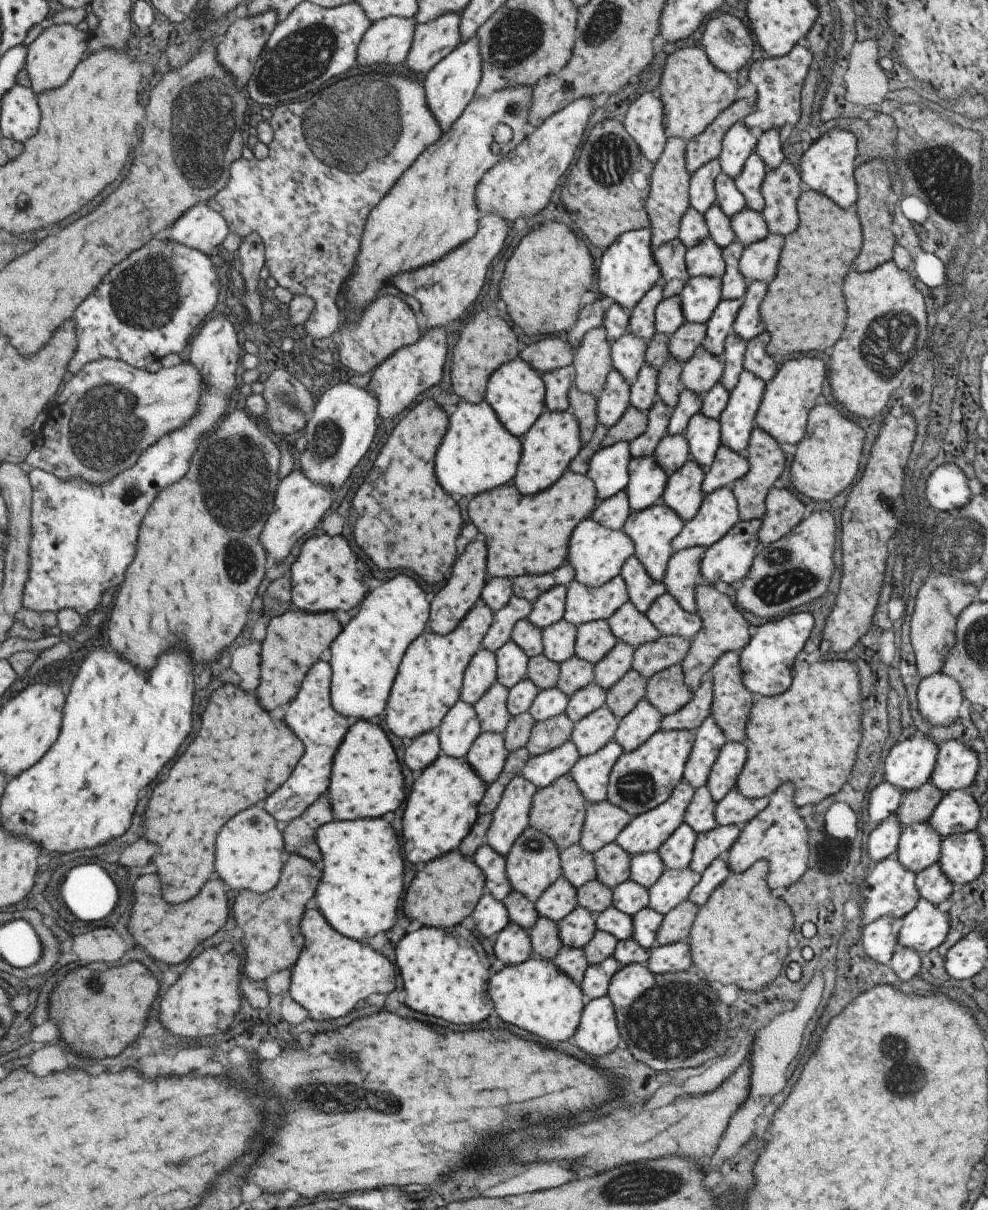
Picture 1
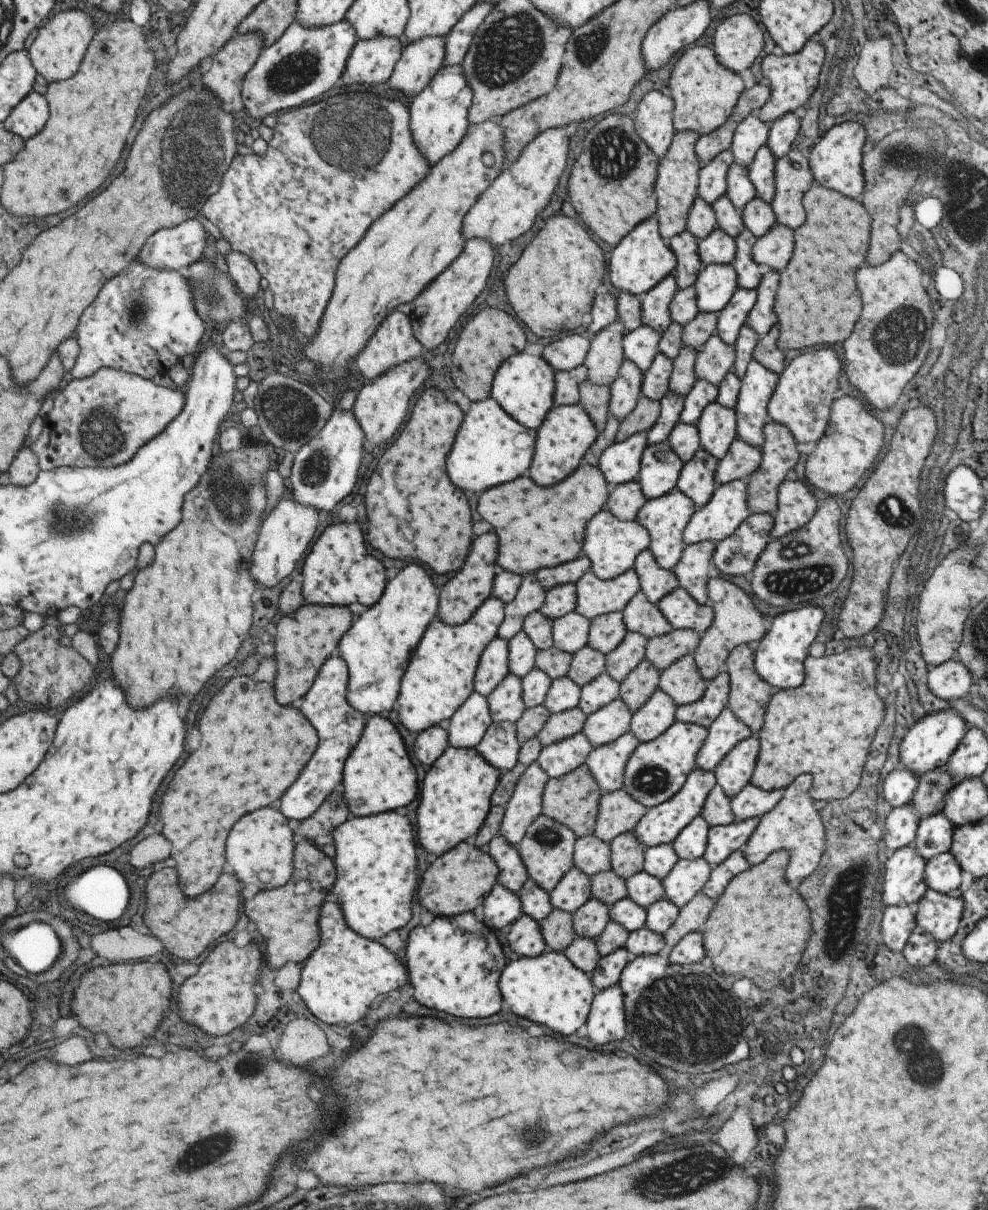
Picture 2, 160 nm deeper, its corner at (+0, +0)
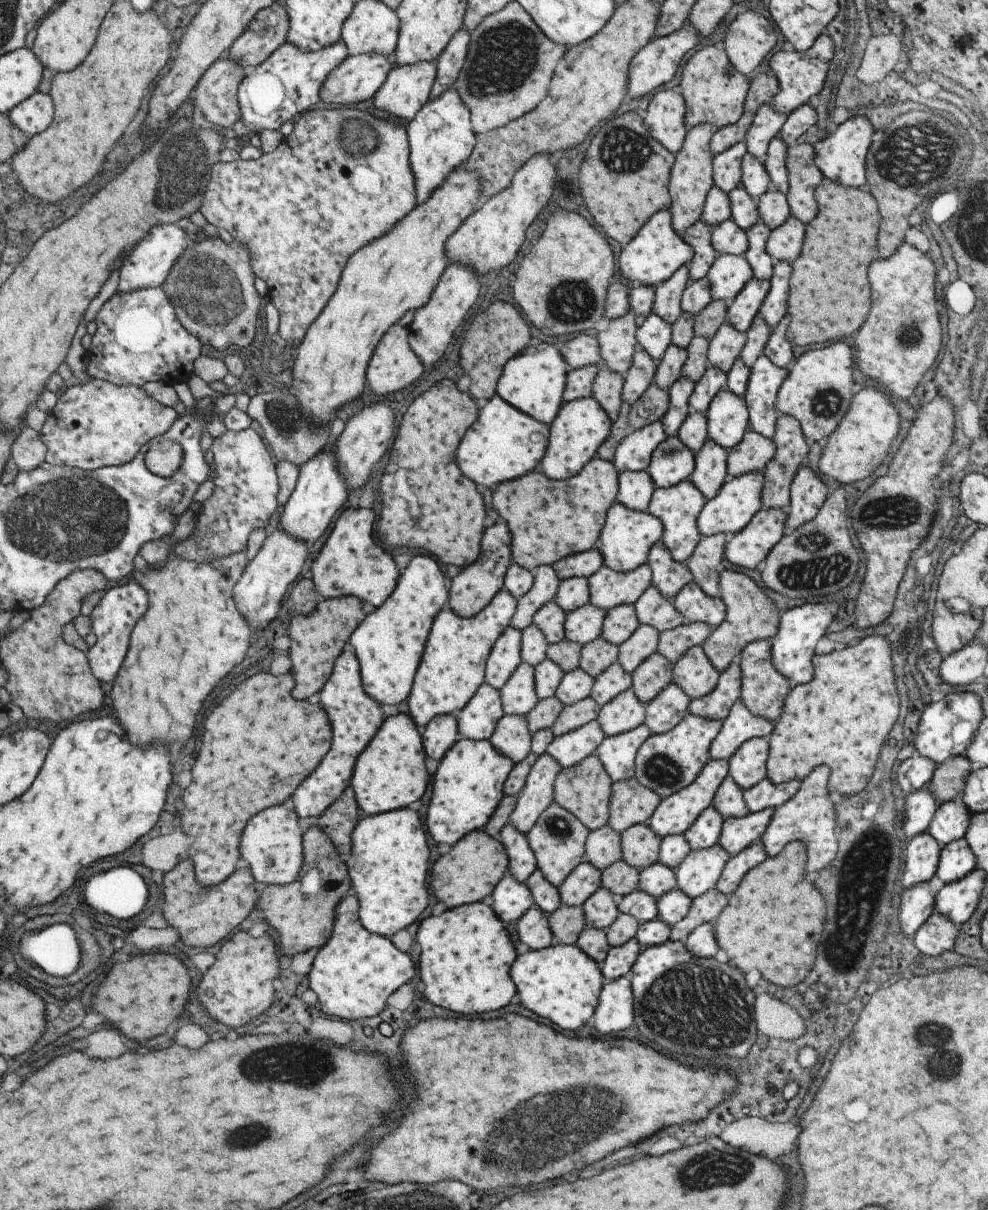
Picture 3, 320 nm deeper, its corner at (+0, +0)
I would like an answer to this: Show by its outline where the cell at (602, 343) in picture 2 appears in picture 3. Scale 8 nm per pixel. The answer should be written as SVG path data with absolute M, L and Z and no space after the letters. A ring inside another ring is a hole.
M633 311L614 319L602 322L598 328L598 340L601 364L617 374L624 375L631 366L633 353L636 351L637 330Z

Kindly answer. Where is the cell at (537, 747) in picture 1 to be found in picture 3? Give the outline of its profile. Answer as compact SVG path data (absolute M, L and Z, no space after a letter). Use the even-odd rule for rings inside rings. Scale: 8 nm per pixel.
M587 696L570 705L565 705L550 726L553 736L559 736L587 724L598 715L600 706Z

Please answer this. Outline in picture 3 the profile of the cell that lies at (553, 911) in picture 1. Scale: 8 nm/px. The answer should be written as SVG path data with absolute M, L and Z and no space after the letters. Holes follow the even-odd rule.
M586 860L579 863L557 887L561 904L581 907L600 887L600 872Z

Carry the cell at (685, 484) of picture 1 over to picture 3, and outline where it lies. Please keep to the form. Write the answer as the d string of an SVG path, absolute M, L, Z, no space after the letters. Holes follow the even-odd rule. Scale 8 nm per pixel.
M708 438L694 453L694 469L687 480L704 494L706 500L713 498L729 478L726 471L726 452L722 446Z

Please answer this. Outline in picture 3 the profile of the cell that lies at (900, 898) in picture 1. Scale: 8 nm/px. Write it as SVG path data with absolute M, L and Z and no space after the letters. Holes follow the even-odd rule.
M922 832L912 836L907 845L903 845L903 866L901 868L901 889L908 889L921 881L929 881L935 874L939 851L941 846L938 842L927 832Z

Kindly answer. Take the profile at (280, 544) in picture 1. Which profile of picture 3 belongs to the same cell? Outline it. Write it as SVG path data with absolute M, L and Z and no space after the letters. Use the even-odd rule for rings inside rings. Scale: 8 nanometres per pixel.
M274 523L235 588L237 608L244 614L254 632L265 631L280 615L283 598L286 597L287 590L294 586L299 574L303 572L307 558L309 558L307 543L289 535Z

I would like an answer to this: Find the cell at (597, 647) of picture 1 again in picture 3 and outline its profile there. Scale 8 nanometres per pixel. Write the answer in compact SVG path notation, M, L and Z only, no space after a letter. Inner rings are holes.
M632 604L617 605L606 612L599 637L619 646L639 625Z

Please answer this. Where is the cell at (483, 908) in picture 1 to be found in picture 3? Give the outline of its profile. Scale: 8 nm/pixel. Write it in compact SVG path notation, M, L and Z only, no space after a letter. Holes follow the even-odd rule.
M505 873L491 891L491 905L497 918L504 924L517 920L534 902L525 883Z

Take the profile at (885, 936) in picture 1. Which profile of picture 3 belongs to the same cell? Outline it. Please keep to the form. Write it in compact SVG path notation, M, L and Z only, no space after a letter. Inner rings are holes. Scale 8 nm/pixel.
M921 881L908 889L902 889L897 912L903 934L911 938L934 910L934 895L931 894L928 881Z

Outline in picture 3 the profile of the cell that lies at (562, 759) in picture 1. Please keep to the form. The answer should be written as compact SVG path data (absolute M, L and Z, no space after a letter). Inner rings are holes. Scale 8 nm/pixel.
M593 719L575 730L554 736L545 753L550 754L561 768L568 768L581 762L599 746L605 733Z

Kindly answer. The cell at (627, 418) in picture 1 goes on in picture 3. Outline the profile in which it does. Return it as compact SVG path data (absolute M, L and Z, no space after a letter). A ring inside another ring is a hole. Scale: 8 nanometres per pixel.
M655 383L645 389L645 392L630 404L628 425L631 430L643 428L652 422L659 421L668 407L668 392Z

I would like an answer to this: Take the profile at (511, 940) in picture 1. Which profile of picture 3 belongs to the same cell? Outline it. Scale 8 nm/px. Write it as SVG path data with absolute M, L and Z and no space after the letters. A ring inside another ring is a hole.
M533 903L520 917L516 924L518 939L526 944L529 950L537 950L553 944L554 936L549 928L548 915Z

